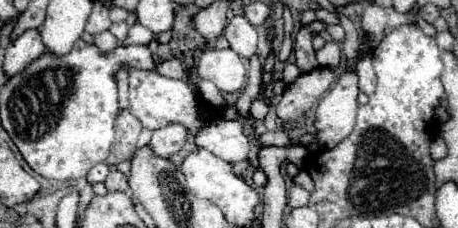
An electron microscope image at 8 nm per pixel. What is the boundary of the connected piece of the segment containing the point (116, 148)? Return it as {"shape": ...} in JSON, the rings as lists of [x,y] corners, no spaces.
{"shape":[[[123,109],[123,111],[119,111],[119,115],[115,119],[115,131],[117,131],[117,139],[105,161],[107,165],[117,165],[117,163],[133,157],[133,153],[137,151],[141,123],[129,113],[129,109]]]}

